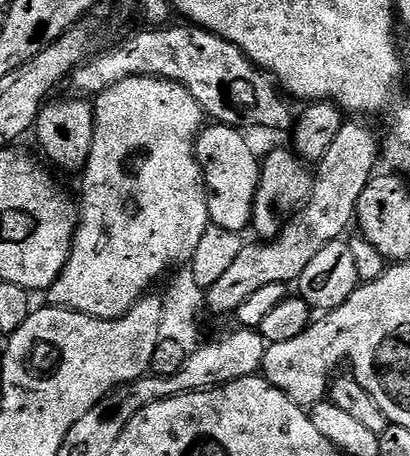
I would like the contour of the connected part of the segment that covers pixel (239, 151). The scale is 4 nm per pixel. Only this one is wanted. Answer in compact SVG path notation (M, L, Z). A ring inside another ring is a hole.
M209 123L201 128L199 136L196 137L196 157L200 163L200 168L204 172L204 187L208 189L208 218L213 225L220 227L222 230L232 231L237 234L243 233L243 228L247 229L252 222L252 211L254 210L254 198L258 194L258 182L260 181L261 157L256 157L256 152L252 149L252 144L243 136L245 133L240 128L231 128L228 124Z

